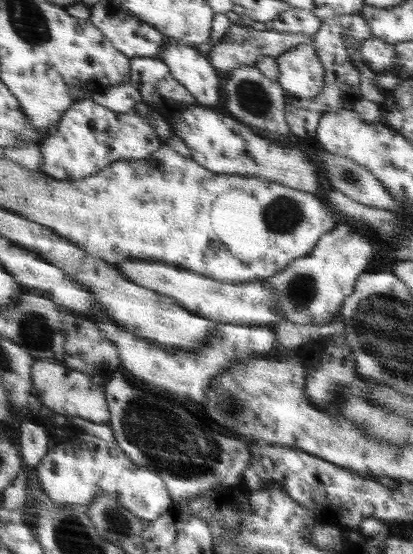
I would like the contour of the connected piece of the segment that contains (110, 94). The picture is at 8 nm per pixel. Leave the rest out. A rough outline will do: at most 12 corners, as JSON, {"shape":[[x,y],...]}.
{"shape":[[129,82],[97,91],[95,103],[129,113],[142,102]]}

